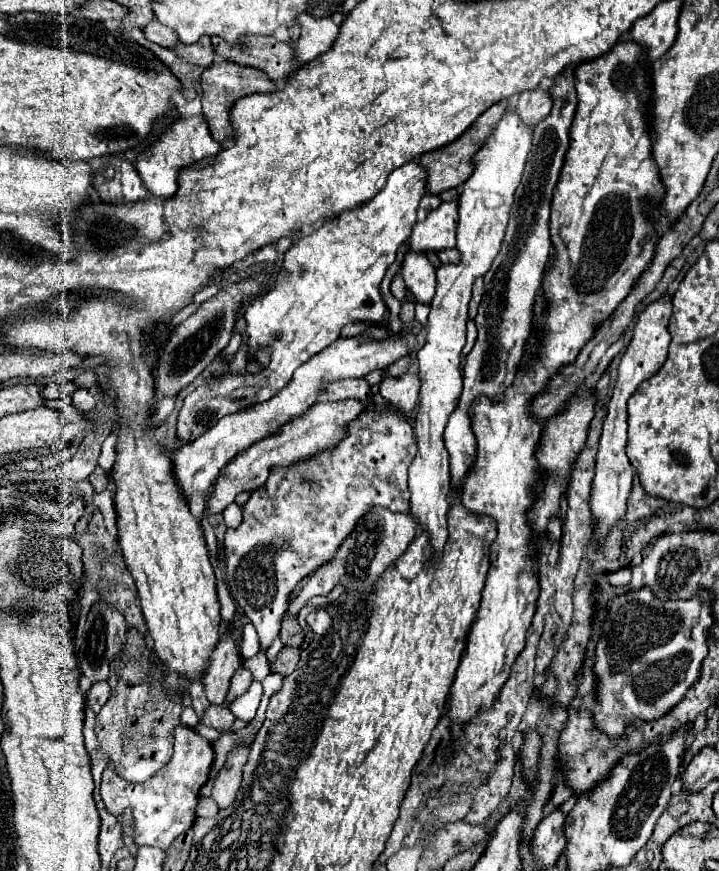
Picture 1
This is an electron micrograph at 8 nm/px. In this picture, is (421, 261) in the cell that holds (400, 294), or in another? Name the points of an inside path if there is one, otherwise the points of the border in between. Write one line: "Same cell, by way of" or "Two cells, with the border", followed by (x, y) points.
Two cells, with the border (399, 274), (403, 277), (405, 286), (408, 288), (409, 291), (410, 298)

